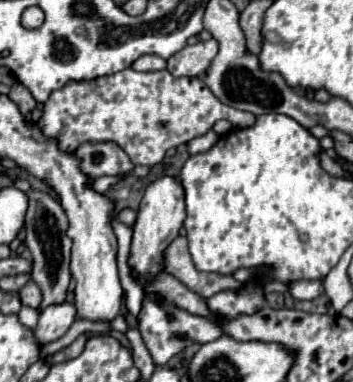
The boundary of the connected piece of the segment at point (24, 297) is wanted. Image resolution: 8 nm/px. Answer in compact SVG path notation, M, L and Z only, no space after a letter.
M28 281L28 283L18 291L18 295L20 295L22 305L34 307L34 309L40 305L40 299L42 299L40 289L38 289L38 285L34 285L34 281Z

